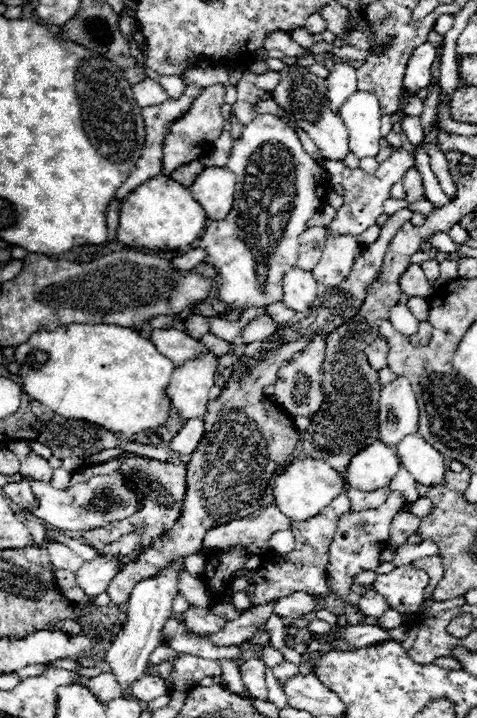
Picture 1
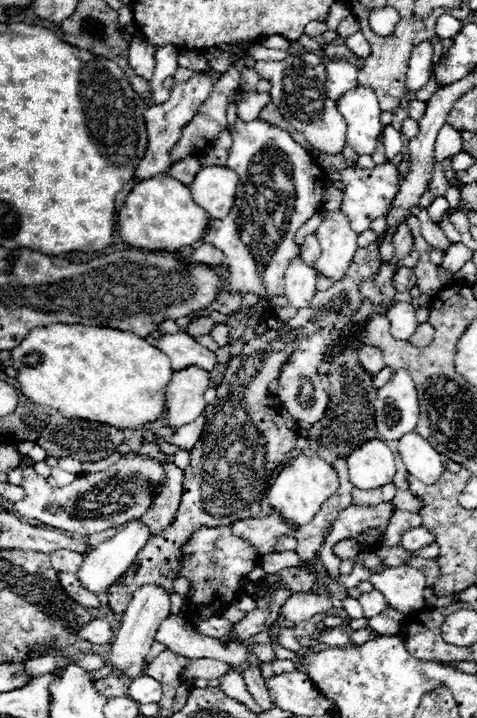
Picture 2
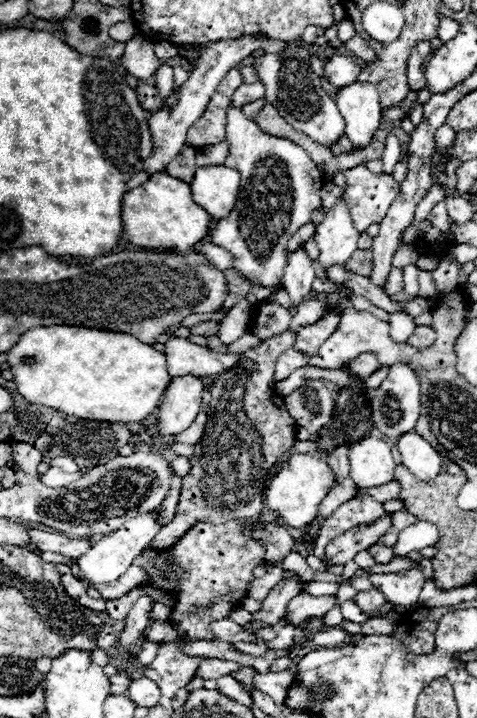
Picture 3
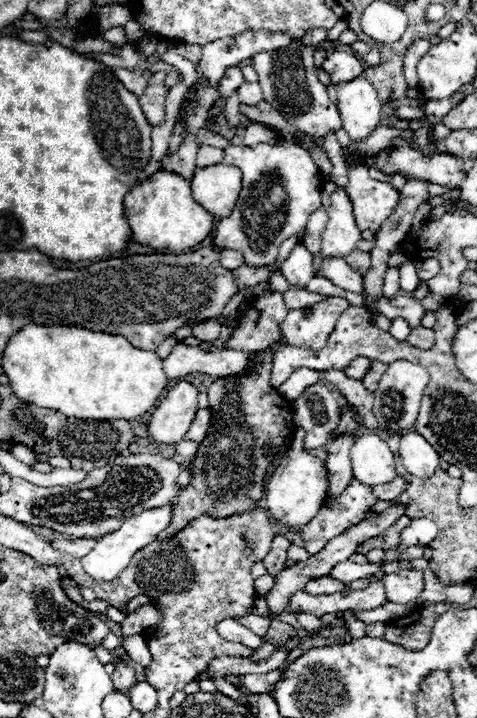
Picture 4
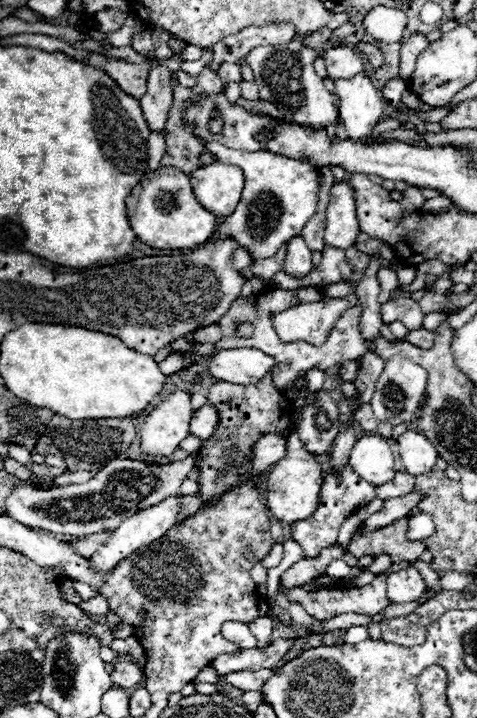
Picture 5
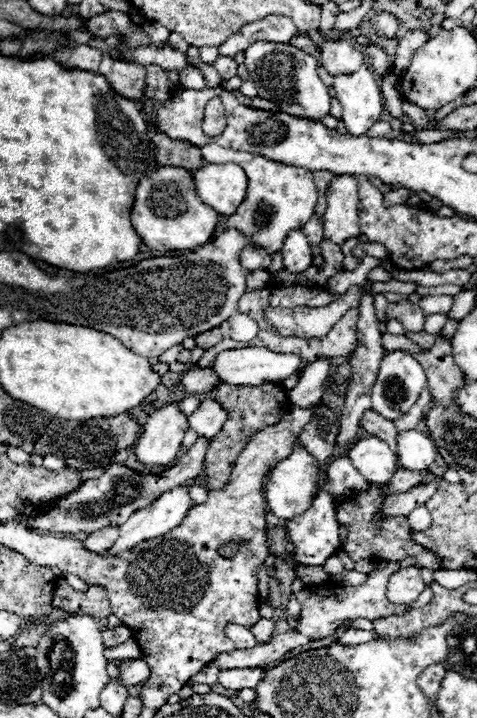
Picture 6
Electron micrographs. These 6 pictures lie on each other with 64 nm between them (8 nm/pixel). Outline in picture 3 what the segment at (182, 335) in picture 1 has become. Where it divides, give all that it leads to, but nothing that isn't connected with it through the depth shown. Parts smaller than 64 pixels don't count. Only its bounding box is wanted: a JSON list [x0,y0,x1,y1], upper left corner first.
[164,336,238,376]

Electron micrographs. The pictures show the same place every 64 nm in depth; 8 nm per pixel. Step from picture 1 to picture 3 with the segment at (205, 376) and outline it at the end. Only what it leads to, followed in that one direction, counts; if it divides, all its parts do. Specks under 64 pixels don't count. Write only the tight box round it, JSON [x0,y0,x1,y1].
[158,374,204,436]

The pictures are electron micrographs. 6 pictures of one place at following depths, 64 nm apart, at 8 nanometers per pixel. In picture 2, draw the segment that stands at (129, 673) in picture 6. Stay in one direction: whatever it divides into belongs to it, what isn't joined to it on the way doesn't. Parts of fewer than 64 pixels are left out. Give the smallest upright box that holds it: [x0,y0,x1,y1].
[94,676,126,698]

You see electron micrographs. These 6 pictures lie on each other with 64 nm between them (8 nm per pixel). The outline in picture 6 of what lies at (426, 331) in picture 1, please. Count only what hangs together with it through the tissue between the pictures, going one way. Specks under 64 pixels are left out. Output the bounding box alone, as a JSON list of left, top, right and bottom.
[406,332,434,350]

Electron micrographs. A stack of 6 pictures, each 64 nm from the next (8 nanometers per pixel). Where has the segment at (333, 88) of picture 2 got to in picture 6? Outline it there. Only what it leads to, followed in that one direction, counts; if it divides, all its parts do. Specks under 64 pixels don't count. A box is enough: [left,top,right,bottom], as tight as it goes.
[320,40,364,76]

